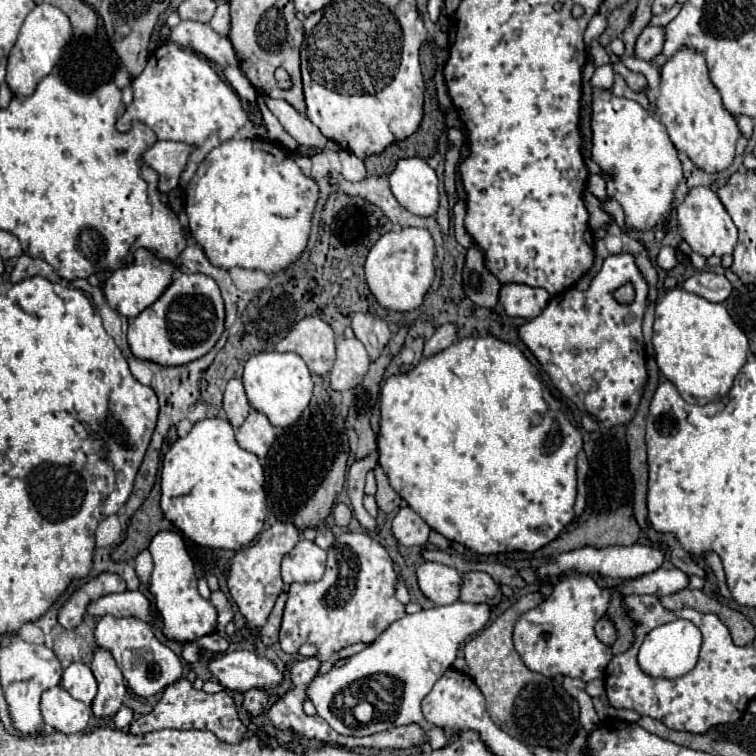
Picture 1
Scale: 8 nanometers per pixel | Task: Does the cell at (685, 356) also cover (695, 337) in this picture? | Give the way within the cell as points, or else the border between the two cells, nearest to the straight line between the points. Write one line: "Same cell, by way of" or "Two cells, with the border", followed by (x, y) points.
Same cell, by way of (693, 356)

